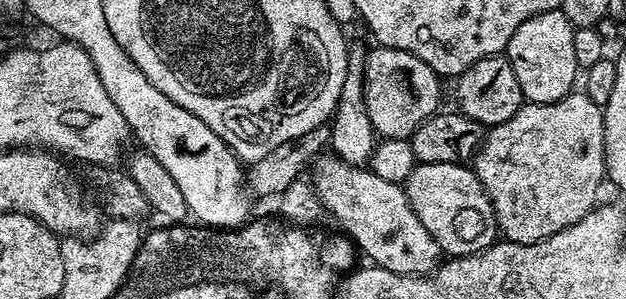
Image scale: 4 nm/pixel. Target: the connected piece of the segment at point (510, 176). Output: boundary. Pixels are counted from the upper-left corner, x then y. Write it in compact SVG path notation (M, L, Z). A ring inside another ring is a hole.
M574 90L571 91L570 95L560 98L554 104L523 103L522 108L516 110L516 114L512 114L512 118L508 118L508 122L493 125L485 133L482 143L478 146L478 151L472 157L472 167L475 174L480 178L484 190L489 194L490 201L494 203L494 213L498 219L498 231L505 239L517 244L535 244L552 234L560 234L560 230L580 222L580 218L587 216L599 203L598 190L602 186L602 180L604 184L606 176L605 118L603 113L600 105L592 102L592 98L588 98L585 91Z

